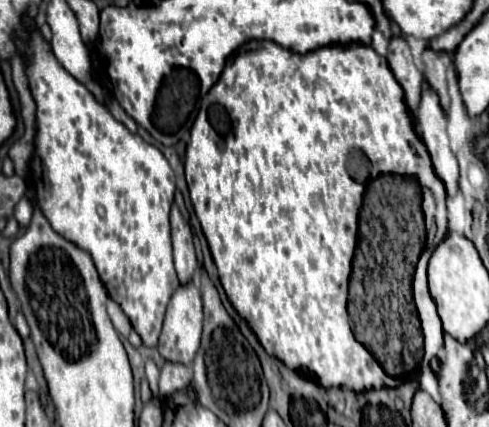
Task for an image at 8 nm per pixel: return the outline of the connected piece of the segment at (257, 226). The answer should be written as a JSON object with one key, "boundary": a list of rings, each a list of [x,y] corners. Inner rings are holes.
{"boundary":[[[247,41],[235,51],[235,55],[231,55],[231,59],[227,59],[217,83],[203,99],[191,127],[184,172],[221,285],[231,305],[255,331],[265,351],[281,359],[301,377],[315,381],[325,389],[347,387],[361,393],[398,387],[402,380],[385,375],[373,355],[357,343],[349,327],[347,285],[352,272],[353,253],[357,248],[359,213],[366,191],[366,185],[354,181],[346,170],[346,158],[351,149],[361,149],[367,155],[373,165],[373,177],[382,173],[413,175],[423,187],[423,213],[430,232],[428,245],[415,269],[413,297],[417,299],[423,329],[422,363],[430,363],[445,345],[441,319],[429,293],[427,267],[435,245],[439,245],[447,235],[447,193],[445,185],[435,175],[425,143],[415,133],[415,117],[405,105],[403,89],[385,57],[359,43],[321,47],[299,55],[273,41]],[[297,73],[303,75],[305,85],[301,79],[295,79]],[[231,133],[235,135],[235,141],[227,139]],[[327,197],[337,201],[337,213],[327,213]]]}

